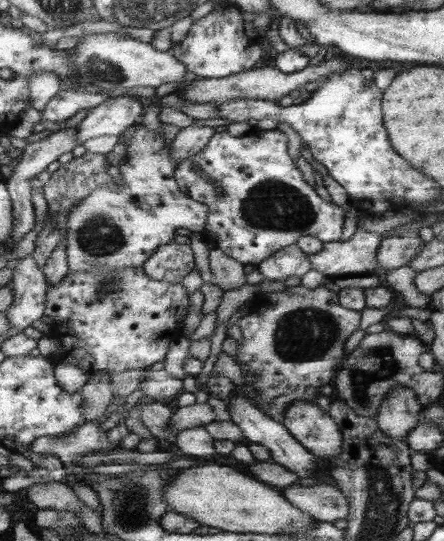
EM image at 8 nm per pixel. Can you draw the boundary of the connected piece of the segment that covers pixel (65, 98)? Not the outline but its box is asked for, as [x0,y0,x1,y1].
[41,89,110,124]

